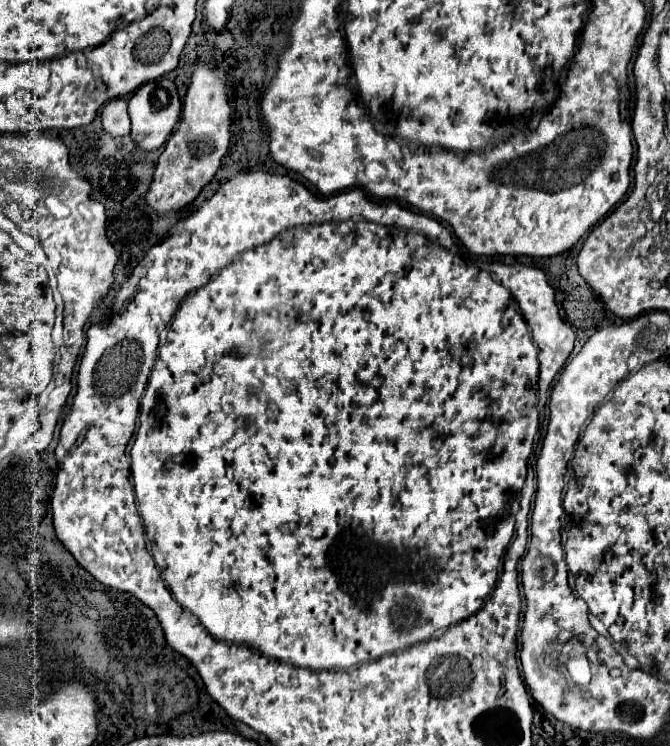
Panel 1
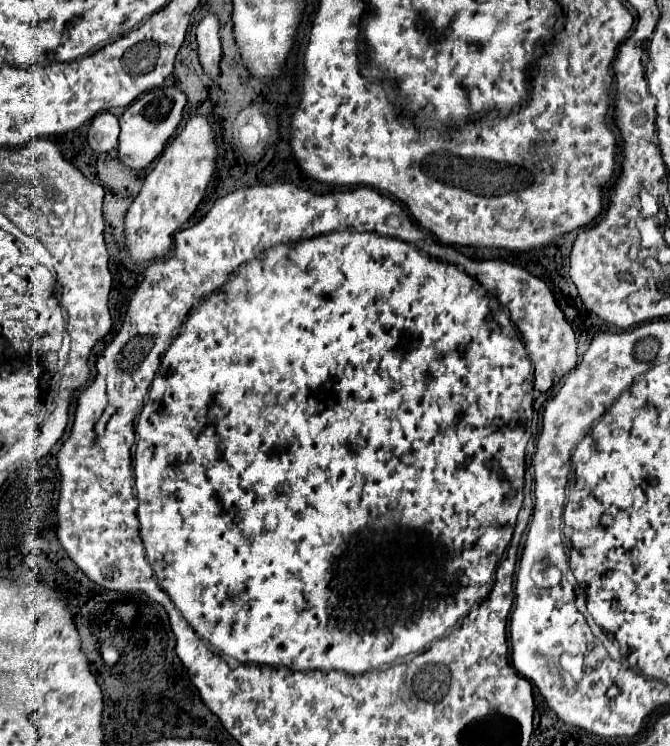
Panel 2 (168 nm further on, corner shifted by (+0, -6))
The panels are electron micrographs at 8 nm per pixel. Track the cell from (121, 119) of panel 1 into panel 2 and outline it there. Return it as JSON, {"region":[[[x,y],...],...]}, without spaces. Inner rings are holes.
{"region":[[[106,111],[92,119],[92,125],[88,131],[88,143],[96,153],[106,153],[118,147],[118,135],[120,135],[118,117]]]}

